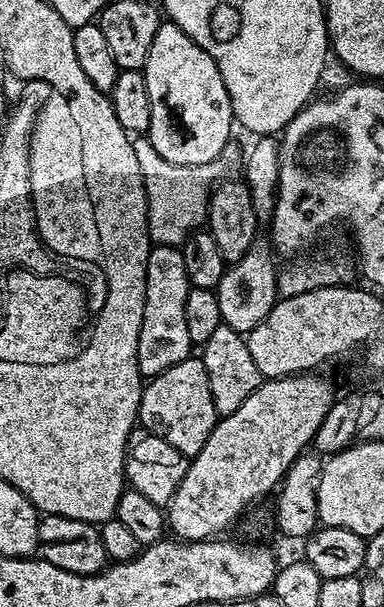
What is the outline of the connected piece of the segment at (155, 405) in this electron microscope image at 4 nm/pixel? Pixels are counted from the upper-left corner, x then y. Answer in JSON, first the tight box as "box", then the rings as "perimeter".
{"box":[139,354,218,458],"perimeter":[[[190,354],[183,362],[152,377],[141,389],[139,424],[152,436],[171,442],[175,450],[192,458],[203,450],[203,442],[211,438],[211,430],[218,422],[215,402],[211,402],[211,382],[207,382],[207,366],[196,355]]]}

